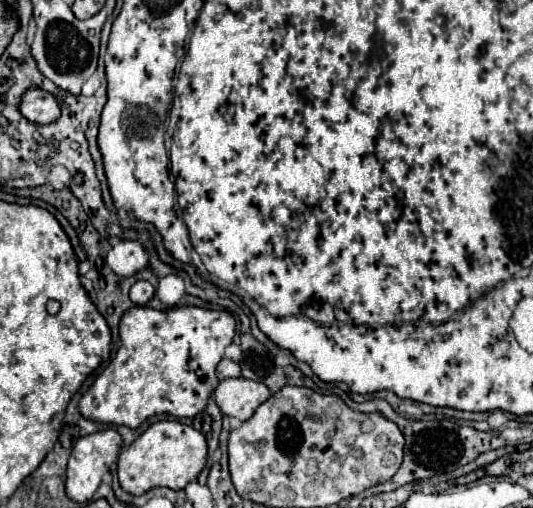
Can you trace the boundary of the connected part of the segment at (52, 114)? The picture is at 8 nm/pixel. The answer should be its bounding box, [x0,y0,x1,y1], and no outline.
[18,88,60,124]

